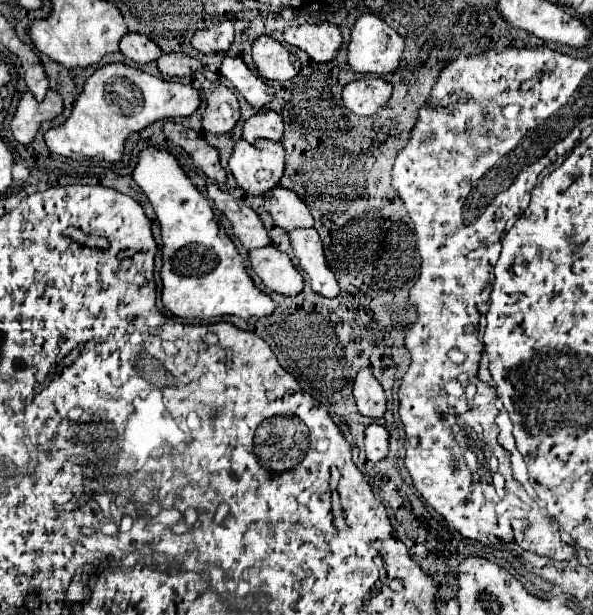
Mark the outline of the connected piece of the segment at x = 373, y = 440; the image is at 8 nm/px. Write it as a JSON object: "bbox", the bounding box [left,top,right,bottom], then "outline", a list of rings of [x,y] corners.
{"bbox":[364,423,390,461],"outline":[[[378,423],[368,425],[366,439],[364,439],[366,457],[370,461],[382,461],[388,455],[388,439],[390,439],[390,433],[386,431],[384,425],[378,425]]]}

